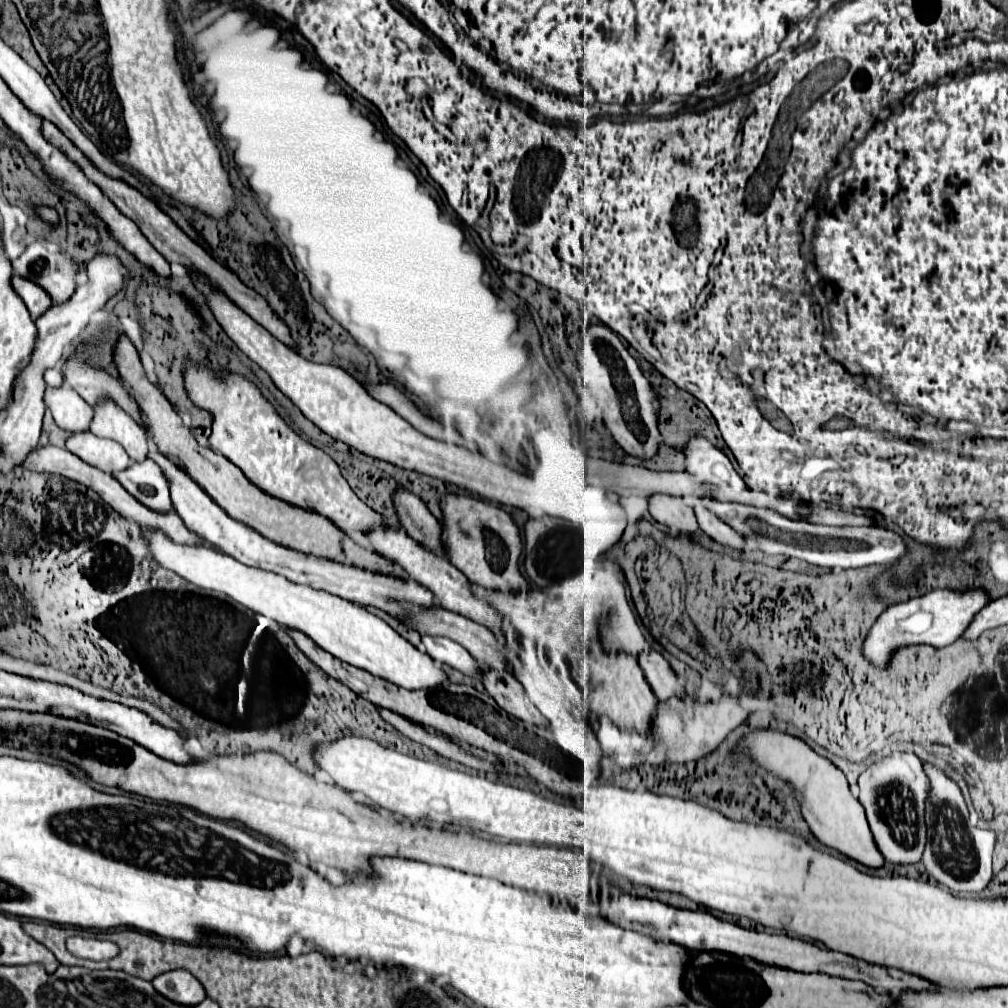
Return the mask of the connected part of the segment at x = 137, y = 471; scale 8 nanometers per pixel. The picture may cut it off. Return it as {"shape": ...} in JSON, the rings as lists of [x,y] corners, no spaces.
{"shape":[[[153,460],[133,462],[127,470],[113,474],[121,486],[133,494],[135,500],[139,500],[143,506],[155,512],[171,512],[173,502],[169,494],[169,482],[163,470]]]}

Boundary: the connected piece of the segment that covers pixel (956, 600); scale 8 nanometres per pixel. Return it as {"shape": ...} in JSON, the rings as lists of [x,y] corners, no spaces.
{"shape":[[[937,588],[927,592],[925,596],[917,596],[907,602],[889,606],[871,628],[863,646],[863,654],[871,662],[883,666],[889,660],[889,654],[901,646],[909,646],[909,644],[931,644],[935,648],[949,646],[959,636],[963,636],[963,632],[967,630],[975,614],[981,612],[989,602],[991,602],[991,596],[987,594],[987,590],[957,592],[957,590]]]}

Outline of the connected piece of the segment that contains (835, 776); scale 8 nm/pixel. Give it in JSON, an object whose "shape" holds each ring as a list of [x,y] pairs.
{"shape":[[[757,730],[745,736],[739,742],[739,752],[745,752],[757,764],[765,766],[773,774],[793,784],[793,788],[797,790],[797,798],[801,802],[803,818],[807,820],[811,832],[825,846],[839,850],[841,854],[849,856],[851,860],[863,866],[883,868],[885,858],[879,854],[879,848],[875,846],[863,806],[851,796],[849,784],[843,772],[835,768],[827,758],[815,754],[803,740],[781,732],[771,732],[771,730]]]}

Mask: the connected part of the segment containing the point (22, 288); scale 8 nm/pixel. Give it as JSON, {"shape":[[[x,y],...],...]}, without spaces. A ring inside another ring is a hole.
{"shape":[[[13,276],[13,288],[23,298],[23,302],[27,304],[27,310],[29,310],[33,320],[37,320],[47,308],[53,306],[51,296],[41,286],[35,286],[35,282],[31,282],[27,278]]]}

